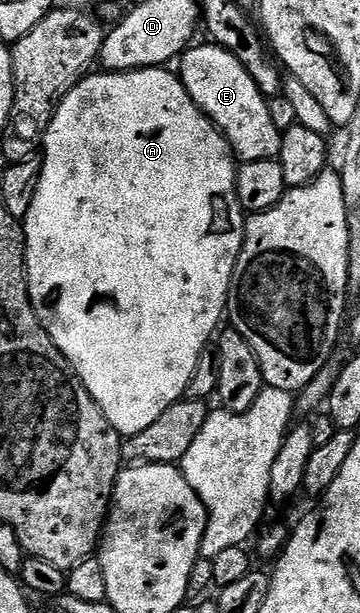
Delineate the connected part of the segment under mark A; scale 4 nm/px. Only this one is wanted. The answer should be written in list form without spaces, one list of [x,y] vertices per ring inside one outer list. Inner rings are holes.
[[[145,67],[139,71],[106,71],[101,74],[91,73],[86,78],[81,79],[71,89],[68,97],[64,97],[64,101],[56,109],[56,113],[46,130],[46,138],[44,140],[46,152],[41,152],[40,155],[42,172],[36,185],[36,197],[32,197],[32,209],[28,209],[24,220],[24,230],[26,232],[26,276],[28,277],[28,285],[30,286],[32,305],[40,317],[44,329],[52,337],[56,349],[60,349],[60,353],[64,353],[64,357],[72,365],[72,369],[78,374],[80,381],[88,389],[88,393],[96,401],[96,405],[104,413],[104,417],[108,417],[110,424],[116,428],[118,434],[123,437],[129,437],[140,433],[140,429],[148,429],[148,425],[152,425],[152,421],[156,421],[156,417],[160,417],[160,413],[164,413],[164,409],[168,409],[185,396],[188,389],[188,381],[192,377],[192,373],[196,373],[196,361],[200,361],[200,353],[215,338],[216,332],[219,330],[218,322],[221,319],[223,322],[232,273],[236,269],[236,261],[240,257],[242,242],[246,240],[247,216],[244,214],[240,201],[236,197],[236,177],[238,176],[236,156],[230,150],[226,138],[218,131],[218,126],[192,101],[188,89],[183,85],[181,78],[175,72],[173,75],[170,69],[166,67]]]

